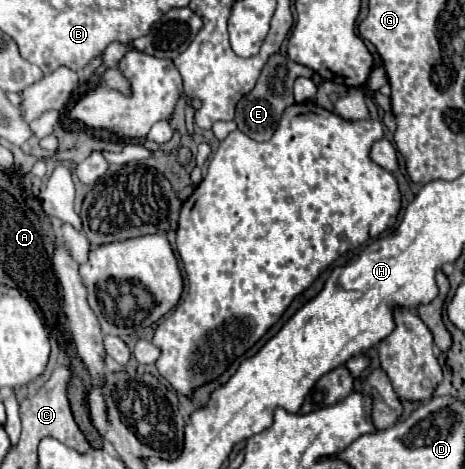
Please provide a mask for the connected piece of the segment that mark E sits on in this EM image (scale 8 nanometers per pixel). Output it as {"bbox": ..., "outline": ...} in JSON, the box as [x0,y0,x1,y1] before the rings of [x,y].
{"bbox":[235,54,311,142],"outline":[[[275,54],[271,56],[271,60],[265,64],[255,88],[241,98],[241,102],[237,104],[237,110],[235,110],[235,122],[237,122],[237,128],[247,134],[249,138],[257,140],[257,142],[265,142],[273,136],[273,132],[277,130],[279,126],[279,120],[285,112],[285,108],[289,108],[291,104],[295,104],[295,98],[293,98],[293,82],[297,76],[311,76],[311,70],[307,66],[301,66],[281,54]]]}

